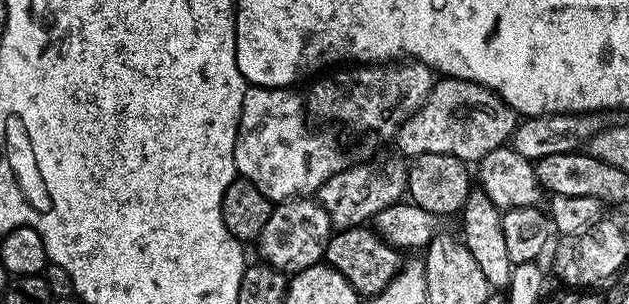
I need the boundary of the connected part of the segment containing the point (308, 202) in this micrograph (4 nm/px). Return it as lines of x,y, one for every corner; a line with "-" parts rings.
313,197
292,198
279,202
271,209
264,232
256,239
257,257
287,276
300,273
304,268
319,265
325,259
332,227
328,212

